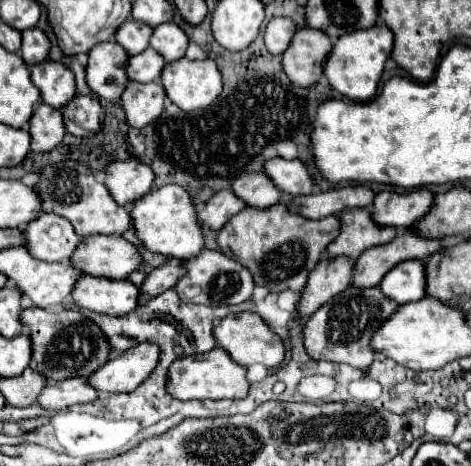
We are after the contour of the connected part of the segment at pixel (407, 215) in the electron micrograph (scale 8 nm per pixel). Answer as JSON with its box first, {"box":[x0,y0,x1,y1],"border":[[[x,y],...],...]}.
{"box":[373,188,435,228],"border":[[[421,188],[405,194],[399,192],[379,192],[373,202],[373,218],[381,226],[407,228],[415,220],[421,220],[435,202],[435,194]]]}

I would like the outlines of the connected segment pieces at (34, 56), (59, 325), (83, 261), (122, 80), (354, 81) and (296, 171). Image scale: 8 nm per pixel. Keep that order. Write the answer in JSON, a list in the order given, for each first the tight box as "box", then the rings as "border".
[{"box":[21,28,49,66],"border":[[[29,28],[23,32],[23,44],[21,44],[21,58],[27,66],[33,66],[37,62],[43,62],[49,52],[49,38],[39,28]]]},{"box":[21,308,111,380],"border":[[[27,308],[21,312],[21,320],[29,326],[33,344],[31,368],[41,372],[47,380],[65,380],[73,376],[91,376],[103,364],[109,362],[111,344],[103,330],[77,310],[47,312],[43,308]]]},{"box":[71,236,143,278],"border":[[[89,236],[73,254],[71,264],[83,274],[105,278],[127,278],[139,270],[143,258],[131,242],[123,236]]]},{"box":[85,40,127,102],"border":[[[113,40],[99,42],[89,52],[89,62],[85,68],[89,88],[99,98],[117,102],[127,84],[127,76],[123,72],[125,64],[127,64],[127,54],[117,42]]]},{"box":[323,24,393,102],"border":[[[375,24],[373,28],[367,30],[355,30],[347,36],[341,36],[333,44],[333,50],[329,52],[323,64],[323,74],[327,76],[331,88],[337,90],[339,94],[355,102],[367,102],[377,94],[383,64],[389,58],[391,50],[393,50],[393,32],[385,28],[385,24]]]},{"box":[263,158,315,196],"border":[[[273,158],[267,160],[267,164],[263,166],[263,170],[267,172],[267,176],[271,176],[271,180],[275,182],[275,186],[289,196],[305,196],[311,194],[315,180],[307,170],[307,164],[301,162],[299,158],[293,160],[285,160],[285,158]]]}]

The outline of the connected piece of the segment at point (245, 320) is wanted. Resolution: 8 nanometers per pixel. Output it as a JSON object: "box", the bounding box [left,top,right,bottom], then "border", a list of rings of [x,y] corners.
{"box":[213,312,285,368],"border":[[[255,312],[229,314],[217,322],[213,332],[215,332],[215,340],[219,342],[219,346],[223,346],[237,364],[251,366],[251,364],[261,362],[267,368],[273,368],[273,366],[281,366],[285,360],[285,344],[281,340],[281,336],[275,334],[269,328],[269,324]]]}

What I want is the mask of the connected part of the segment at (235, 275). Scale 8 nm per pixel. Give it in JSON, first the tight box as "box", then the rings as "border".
{"box":[175,250,255,306],"border":[[[203,250],[199,256],[189,258],[185,262],[187,274],[177,282],[175,290],[179,298],[187,304],[205,304],[205,306],[231,306],[247,302],[253,296],[255,282],[247,268],[243,268],[235,258],[217,252],[217,250]]]}

